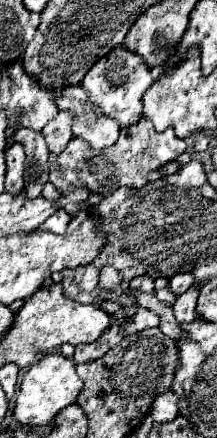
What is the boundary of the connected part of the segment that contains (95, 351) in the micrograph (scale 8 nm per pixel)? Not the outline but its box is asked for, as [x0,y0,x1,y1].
[74,319,122,363]

